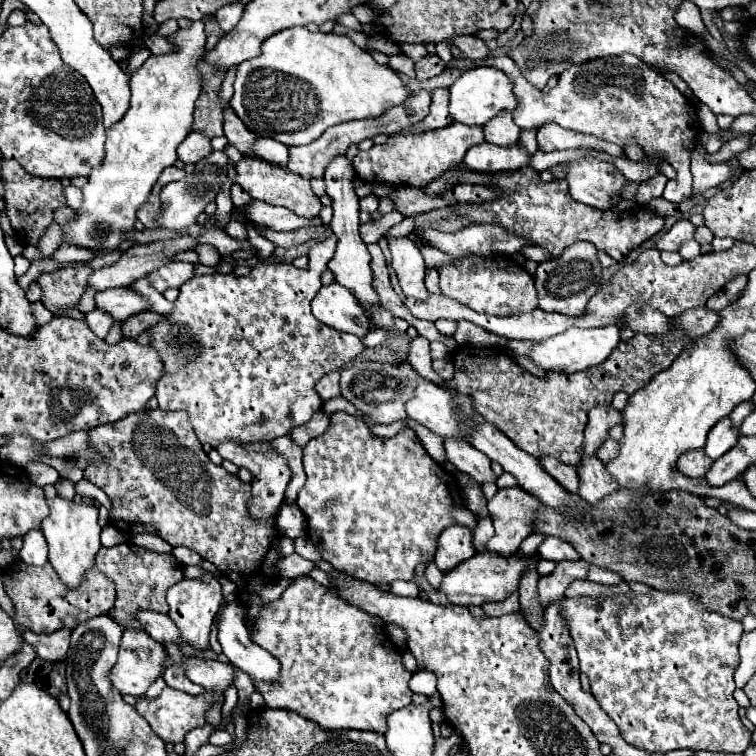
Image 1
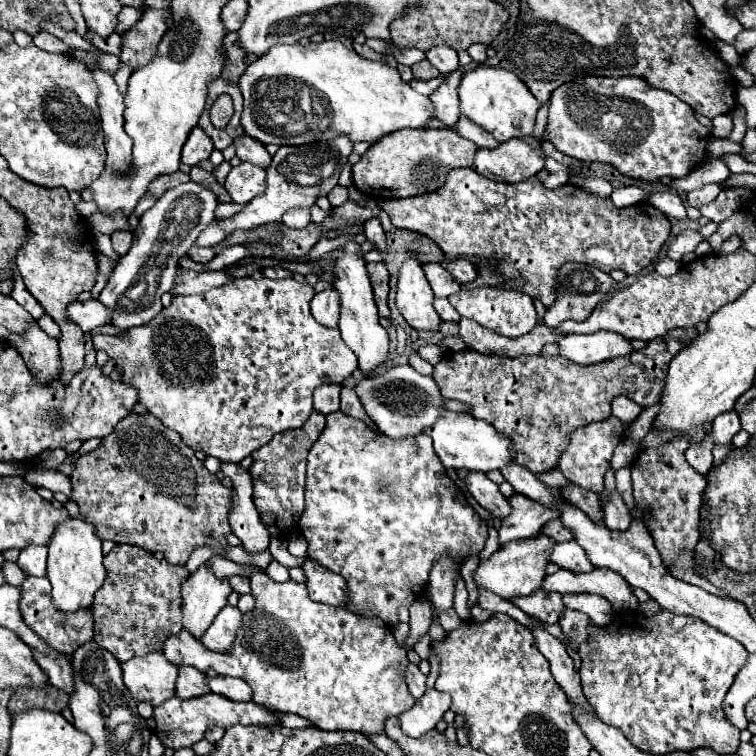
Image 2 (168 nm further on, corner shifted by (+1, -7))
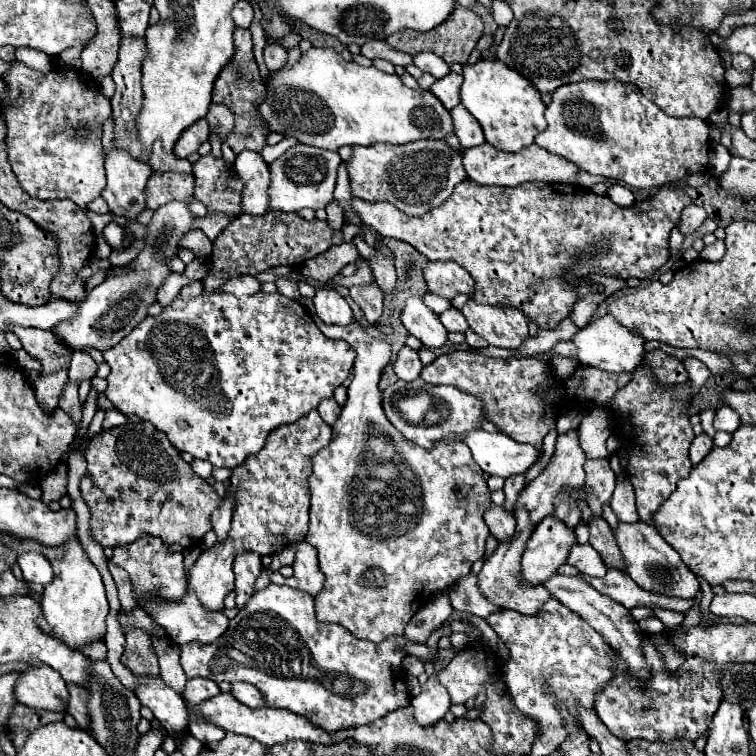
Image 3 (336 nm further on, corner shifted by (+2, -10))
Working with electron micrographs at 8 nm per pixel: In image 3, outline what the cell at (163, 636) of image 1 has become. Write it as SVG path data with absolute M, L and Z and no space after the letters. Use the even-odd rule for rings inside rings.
M270 583L266 589L254 593L250 601L238 611L238 615L230 619L228 631L216 643L180 645L180 665L188 679L208 677L216 683L250 683L264 695L266 707L288 709L296 715L306 717L310 723L322 727L324 731L336 733L340 729L368 725L390 711L410 705L406 673L402 669L402 659L406 657L406 643L406 637L388 637L384 639L384 643L356 639L340 625L320 623L314 615L314 599L308 593L286 585Z

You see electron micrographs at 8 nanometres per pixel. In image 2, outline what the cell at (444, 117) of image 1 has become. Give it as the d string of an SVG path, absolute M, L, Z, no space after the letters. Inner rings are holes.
M461 70L447 74L447 78L441 82L441 86L431 94L431 100L435 104L435 118L439 118L447 128L453 128L459 120L457 86L461 82L461 76L463 76Z

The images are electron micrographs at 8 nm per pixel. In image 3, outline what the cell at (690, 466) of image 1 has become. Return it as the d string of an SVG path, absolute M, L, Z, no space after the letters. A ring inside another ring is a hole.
M706 433L694 437L694 441L690 445L690 461L694 465L698 465L712 451L712 447L714 447L714 443L712 443L712 439Z

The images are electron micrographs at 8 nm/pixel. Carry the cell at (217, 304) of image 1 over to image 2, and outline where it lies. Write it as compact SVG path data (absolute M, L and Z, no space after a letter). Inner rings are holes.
M233 278L229 284L221 288L213 288L205 294L193 294L193 296L175 296L169 308L163 308L159 316L155 316L151 322L139 326L139 328L129 328L121 332L119 336L95 336L93 346L95 350L105 350L109 358L115 360L115 370L121 374L121 380L137 390L139 404L147 408L149 414L159 418L167 428L175 430L181 440L197 452L203 452L207 456L215 456L221 462L241 462L245 456L249 456L253 450L265 446L275 434L283 430L293 430L301 428L311 410L313 410L313 390L321 384L341 384L345 378L357 370L357 358L353 356L351 348L341 340L339 330L329 330L321 326L309 312L309 302L313 298L313 286L311 284L291 284L291 278L287 280L271 280L271 278Z

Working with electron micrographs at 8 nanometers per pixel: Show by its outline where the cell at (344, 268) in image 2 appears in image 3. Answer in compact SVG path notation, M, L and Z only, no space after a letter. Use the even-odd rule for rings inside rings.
M313 315L314 322L330 339L344 339L354 351L356 351L356 361L354 361L354 379L348 387L348 401L342 407L342 413L338 417L338 421L332 425L332 441L328 447L320 449L318 453L312 455L312 473L308 475L308 489L310 489L310 529L306 535L306 541L318 551L318 561L320 561L320 569L322 573L328 577L326 579L326 587L320 595L316 595L314 603L316 603L316 617L324 623L338 623L342 627L346 627L352 635L372 641L372 643L380 643L382 639L390 637L390 635L404 635L404 627L406 623L414 617L414 613L428 603L428 597L434 595L436 591L448 591L458 579L466 577L472 569L472 563L476 559L480 559L484 555L484 543L490 535L482 513L486 503L490 501L490 491L488 485L482 477L480 467L476 467L476 463L472 463L472 455L468 451L468 447L464 447L464 443L436 443L430 449L424 449L408 439L404 439L394 427L392 423L386 419L384 411L382 411L382 393L378 389L378 381L382 377L384 367L390 363L390 355L392 355L392 347L390 343L386 343L384 339L376 339L374 335L370 335L366 331L366 327L358 321L352 319L348 325L327 325L323 323L316 315Z

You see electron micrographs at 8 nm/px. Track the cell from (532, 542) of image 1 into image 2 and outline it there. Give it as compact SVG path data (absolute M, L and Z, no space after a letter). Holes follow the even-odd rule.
M559 518L549 520L549 524L543 528L543 532L545 532L549 538L553 538L555 542L567 542L567 540L573 540L573 532L569 532L569 528L565 528L565 526L561 524Z

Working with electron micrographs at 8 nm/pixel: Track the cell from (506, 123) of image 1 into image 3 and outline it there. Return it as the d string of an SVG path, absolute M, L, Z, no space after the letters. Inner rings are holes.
M456 105L450 113L454 121L454 133L458 135L462 149L478 147L484 143L484 133L482 133L480 123L466 111L464 105Z

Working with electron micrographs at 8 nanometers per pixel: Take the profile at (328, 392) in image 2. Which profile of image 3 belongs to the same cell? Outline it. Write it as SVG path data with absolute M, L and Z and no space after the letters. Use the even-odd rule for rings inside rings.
M324 399L324 401L320 401L320 405L318 405L318 413L320 413L320 417L322 417L328 425L334 425L336 419L340 417L340 405L338 405L334 399Z

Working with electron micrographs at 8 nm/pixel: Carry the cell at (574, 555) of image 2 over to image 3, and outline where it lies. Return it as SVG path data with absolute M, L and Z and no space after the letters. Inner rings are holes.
M580 543L570 549L568 565L576 567L582 575L590 575L590 577L606 575L606 569L608 569L592 545L580 545Z

